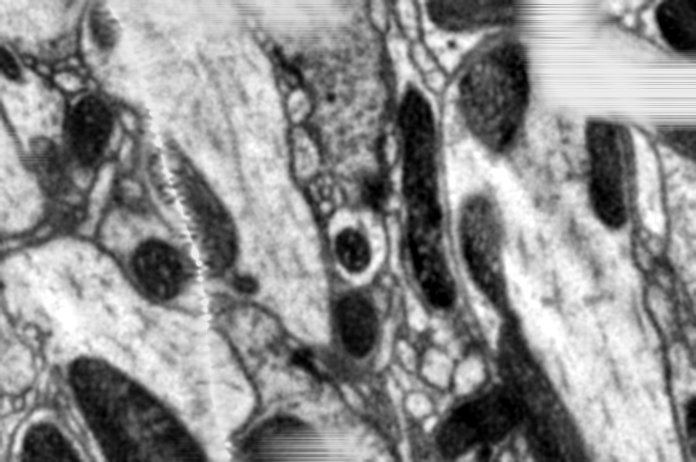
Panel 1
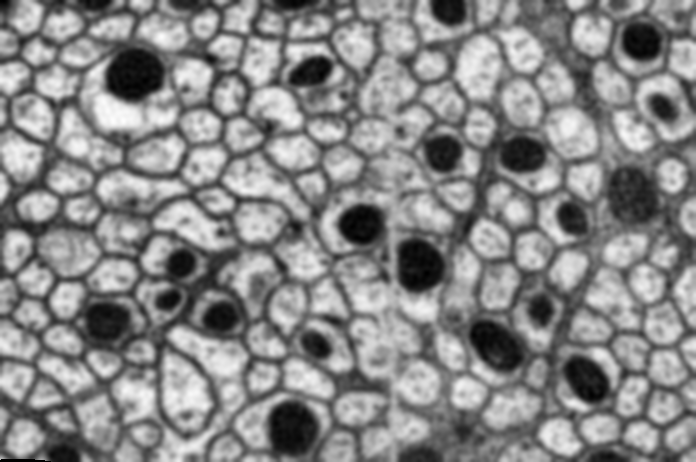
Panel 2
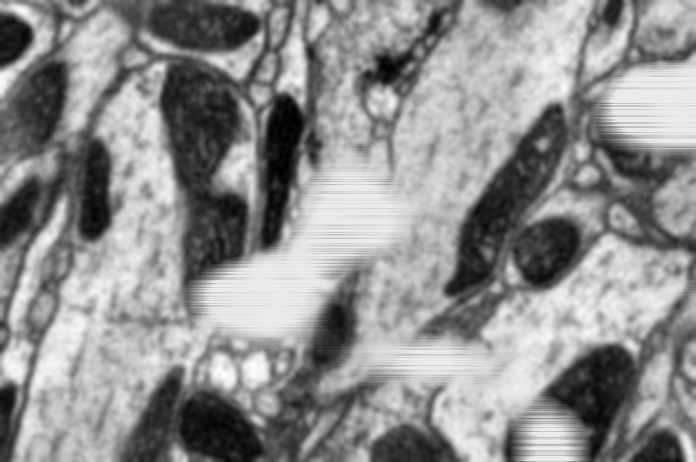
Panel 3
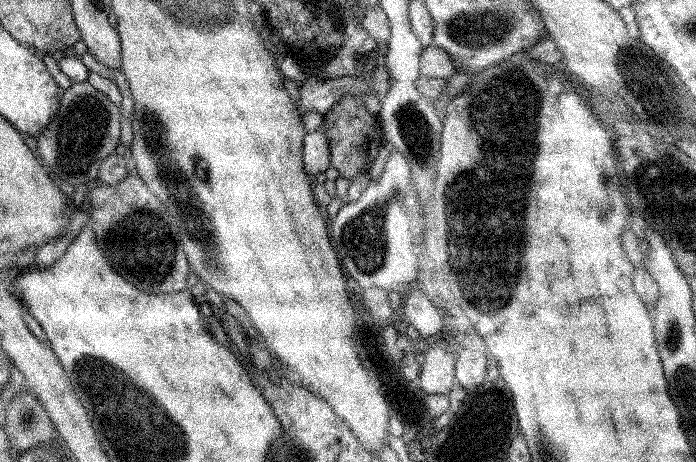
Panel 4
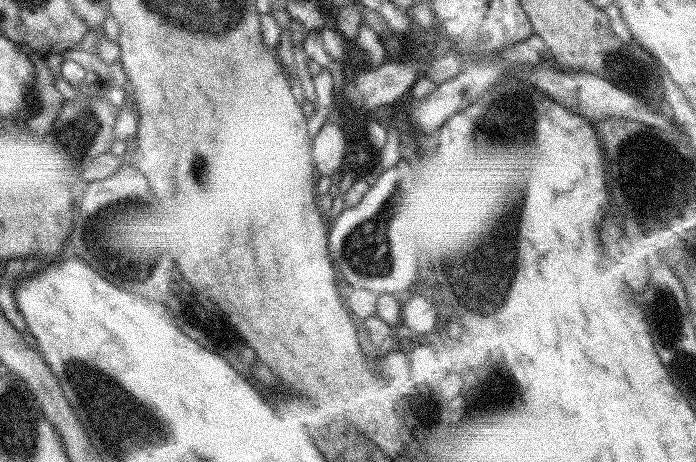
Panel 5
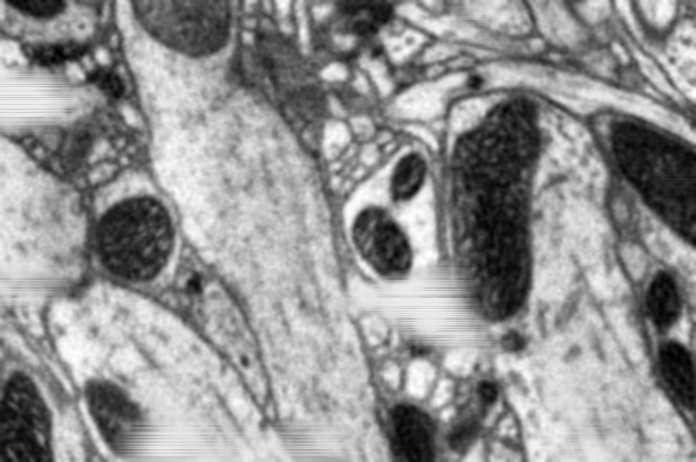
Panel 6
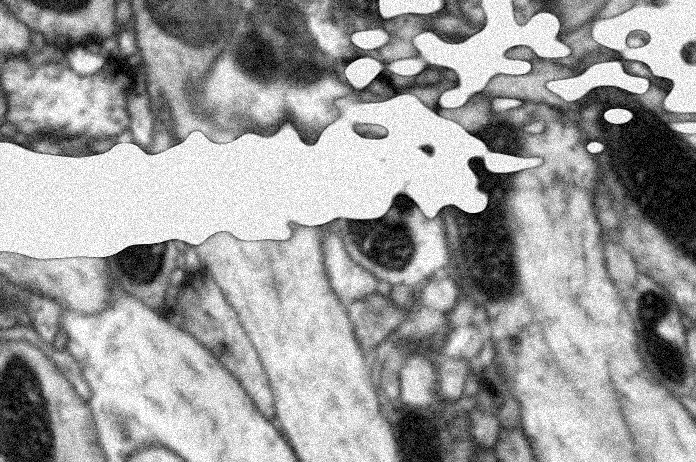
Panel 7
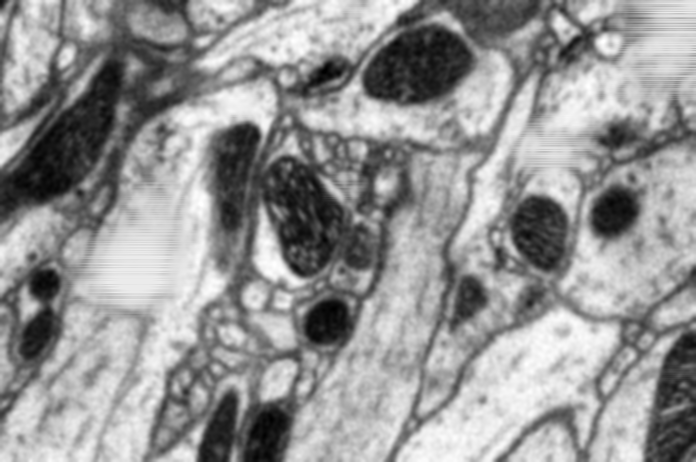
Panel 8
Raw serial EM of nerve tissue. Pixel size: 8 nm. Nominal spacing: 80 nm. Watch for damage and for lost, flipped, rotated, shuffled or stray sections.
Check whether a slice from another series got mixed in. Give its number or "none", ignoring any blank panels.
2

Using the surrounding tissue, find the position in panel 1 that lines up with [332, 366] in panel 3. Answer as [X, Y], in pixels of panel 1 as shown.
[360, 361]

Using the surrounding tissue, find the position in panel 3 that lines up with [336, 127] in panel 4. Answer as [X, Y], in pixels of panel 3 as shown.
[356, 129]

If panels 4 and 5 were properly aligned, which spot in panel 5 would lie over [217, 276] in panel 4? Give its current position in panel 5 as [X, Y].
[203, 286]

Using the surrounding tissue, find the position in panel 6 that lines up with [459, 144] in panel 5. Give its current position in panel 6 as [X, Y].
[471, 122]

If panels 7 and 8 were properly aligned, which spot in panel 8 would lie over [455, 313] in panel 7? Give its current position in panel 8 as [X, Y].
[249, 321]

